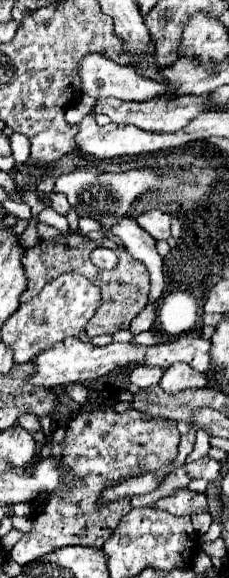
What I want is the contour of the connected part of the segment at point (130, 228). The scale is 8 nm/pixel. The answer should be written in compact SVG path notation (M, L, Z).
M120 216L112 226L110 226L110 232L114 236L118 236L126 250L140 262L144 262L144 266L148 268L150 272L150 282L152 282L152 288L150 288L150 302L156 304L164 290L166 290L164 263L163 258L160 258L160 254L156 252L156 242L154 238L142 230L136 220L132 216Z

